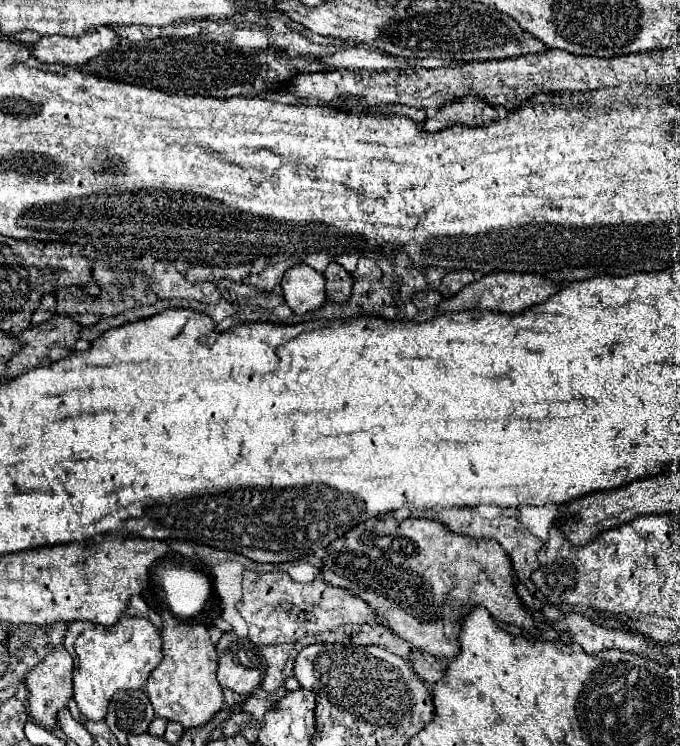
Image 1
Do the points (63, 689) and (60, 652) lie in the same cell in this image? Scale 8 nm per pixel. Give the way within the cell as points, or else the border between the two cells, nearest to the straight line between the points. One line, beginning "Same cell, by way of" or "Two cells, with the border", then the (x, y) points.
Same cell, by way of (64, 671)

